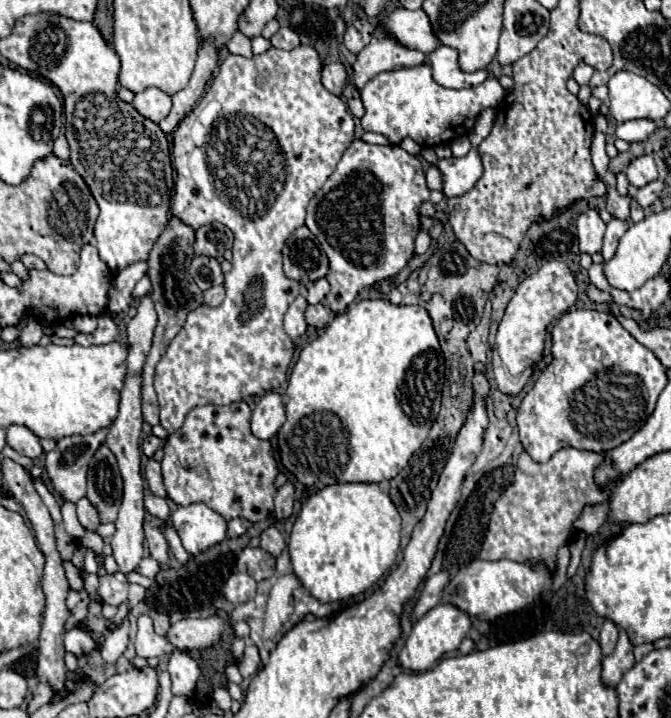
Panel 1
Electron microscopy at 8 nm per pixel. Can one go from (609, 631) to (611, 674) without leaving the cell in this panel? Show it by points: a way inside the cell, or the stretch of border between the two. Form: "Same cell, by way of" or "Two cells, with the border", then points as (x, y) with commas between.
Two cells, with the border (604, 657), (610, 656), (613, 653), (613, 650), (615, 650), (615, 646), (617, 645), (617, 640), (620, 631)

